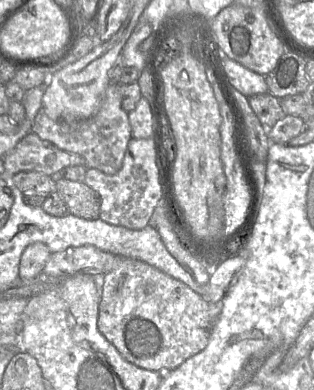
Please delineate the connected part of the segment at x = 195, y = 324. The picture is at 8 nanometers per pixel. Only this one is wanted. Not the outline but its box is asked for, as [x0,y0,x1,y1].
[97,258,212,373]

